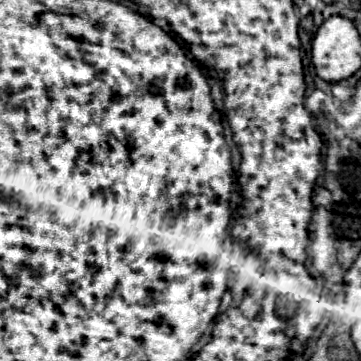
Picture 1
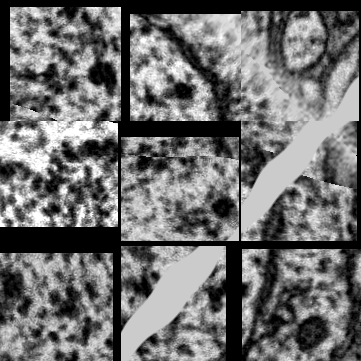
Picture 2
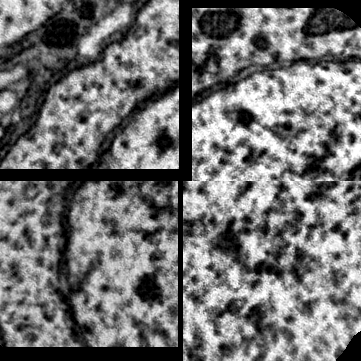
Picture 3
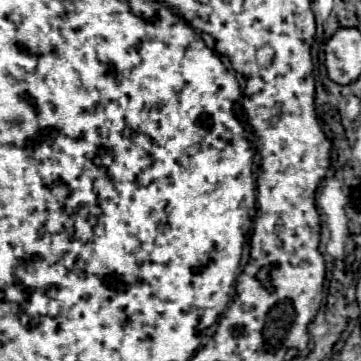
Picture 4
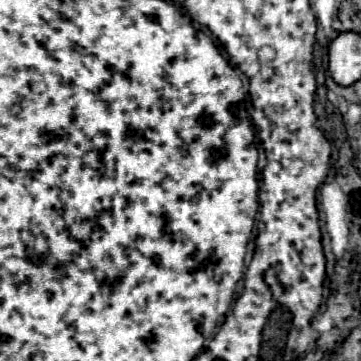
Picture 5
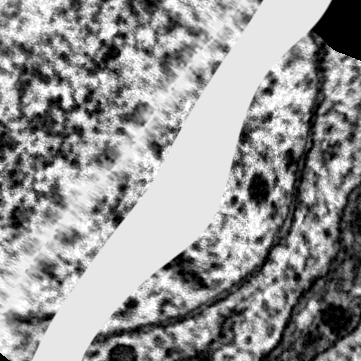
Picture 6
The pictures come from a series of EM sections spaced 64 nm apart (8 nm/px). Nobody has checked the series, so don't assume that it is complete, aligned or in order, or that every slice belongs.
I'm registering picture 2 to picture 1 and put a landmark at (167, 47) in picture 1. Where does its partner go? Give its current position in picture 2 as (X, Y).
(162, 51)

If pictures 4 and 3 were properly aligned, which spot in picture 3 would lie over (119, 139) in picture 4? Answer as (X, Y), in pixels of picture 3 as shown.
(195, 253)

